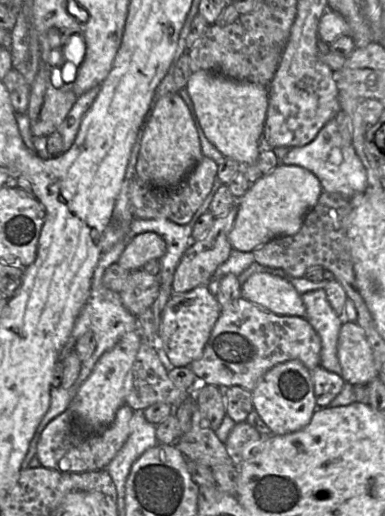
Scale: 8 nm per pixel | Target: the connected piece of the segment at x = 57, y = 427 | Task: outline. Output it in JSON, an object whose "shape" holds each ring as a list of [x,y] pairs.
{"shape":[[[124,403],[108,427],[97,433],[88,433],[76,426],[72,412],[67,409],[54,418],[41,434],[36,453],[41,466],[62,473],[106,469],[129,437],[133,413],[134,410]]]}

